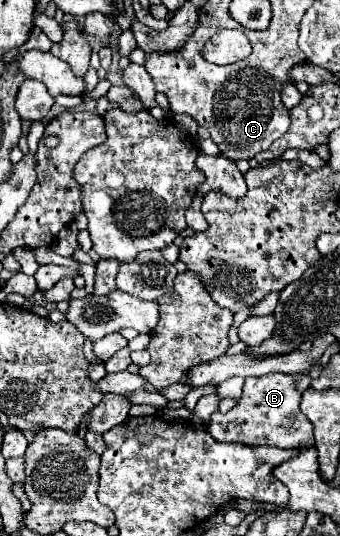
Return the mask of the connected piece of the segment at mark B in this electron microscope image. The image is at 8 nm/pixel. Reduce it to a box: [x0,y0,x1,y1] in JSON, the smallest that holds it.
[208,371,314,447]

